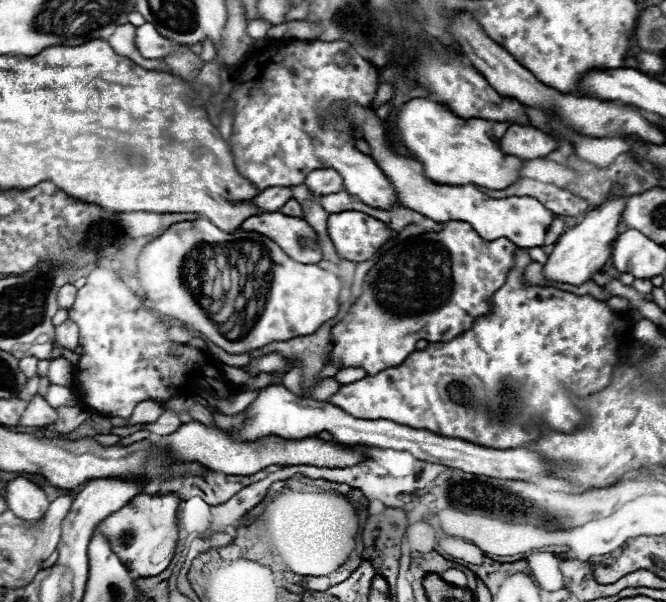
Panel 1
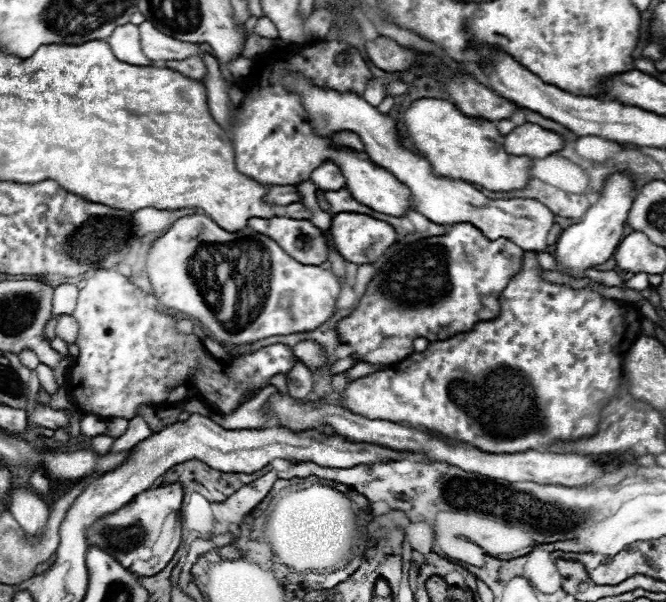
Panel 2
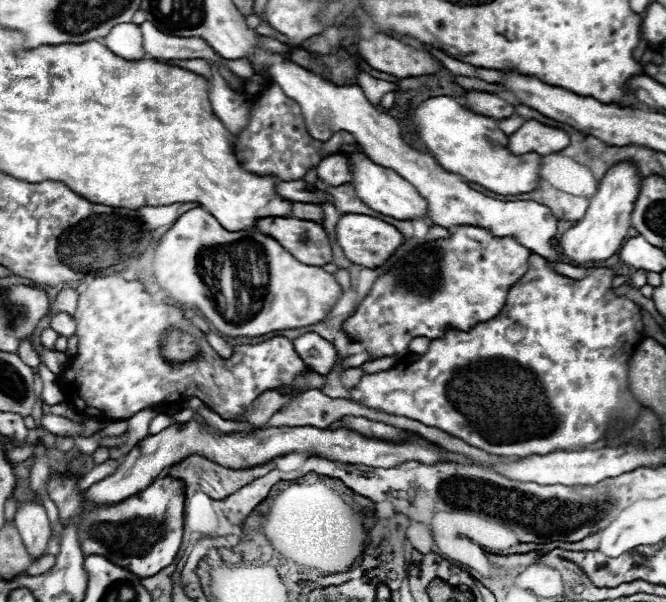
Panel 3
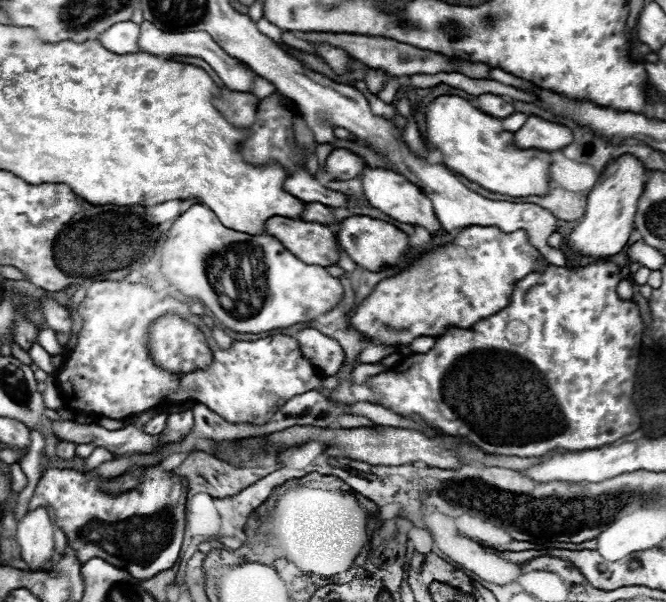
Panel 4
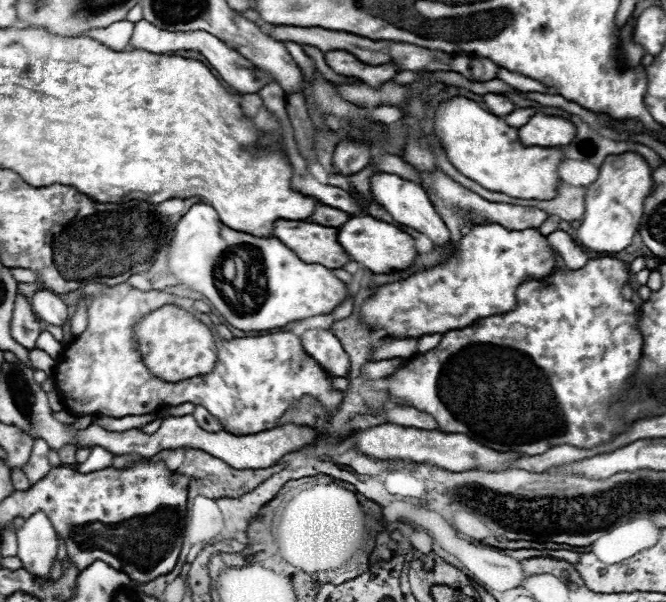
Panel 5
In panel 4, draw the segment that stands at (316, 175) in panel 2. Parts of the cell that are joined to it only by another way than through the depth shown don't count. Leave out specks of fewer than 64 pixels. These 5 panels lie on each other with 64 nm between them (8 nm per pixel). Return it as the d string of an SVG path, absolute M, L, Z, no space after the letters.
M346 148L332 150L332 154L326 160L326 172L334 180L350 180L350 178L358 176L364 166L366 166L364 158Z

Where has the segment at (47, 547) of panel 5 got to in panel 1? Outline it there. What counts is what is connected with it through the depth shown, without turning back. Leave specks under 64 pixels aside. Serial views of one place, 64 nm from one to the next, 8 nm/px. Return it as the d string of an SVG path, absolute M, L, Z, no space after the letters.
M14 478L6 486L6 504L18 518L36 524L42 520L42 514L46 514L50 502L36 482Z

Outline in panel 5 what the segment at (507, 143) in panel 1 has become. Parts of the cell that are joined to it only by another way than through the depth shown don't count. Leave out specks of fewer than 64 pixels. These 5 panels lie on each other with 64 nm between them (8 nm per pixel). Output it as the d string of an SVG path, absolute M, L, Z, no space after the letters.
M534 114L526 126L518 130L518 138L524 146L566 146L574 140L576 126L562 116Z

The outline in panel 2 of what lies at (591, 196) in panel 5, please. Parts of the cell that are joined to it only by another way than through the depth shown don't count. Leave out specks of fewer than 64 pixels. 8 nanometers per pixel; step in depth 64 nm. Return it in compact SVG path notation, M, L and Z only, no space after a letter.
M614 172L608 180L606 186L602 186L600 198L590 206L590 210L584 214L584 218L578 224L572 224L566 228L556 242L554 258L560 266L570 270L570 276L580 278L584 270L592 268L594 264L606 262L618 248L618 244L624 238L624 226L628 212L632 208L634 200L634 182L626 172Z

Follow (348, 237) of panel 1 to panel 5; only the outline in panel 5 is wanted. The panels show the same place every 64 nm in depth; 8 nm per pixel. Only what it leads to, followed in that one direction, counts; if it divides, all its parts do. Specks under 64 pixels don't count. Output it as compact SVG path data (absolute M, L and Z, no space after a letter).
M354 216L354 218L350 218L344 226L338 228L338 242L352 260L364 264L374 274L390 274L392 270L404 270L418 256L412 236L408 236L400 228L396 228L388 222L380 222L372 216Z

